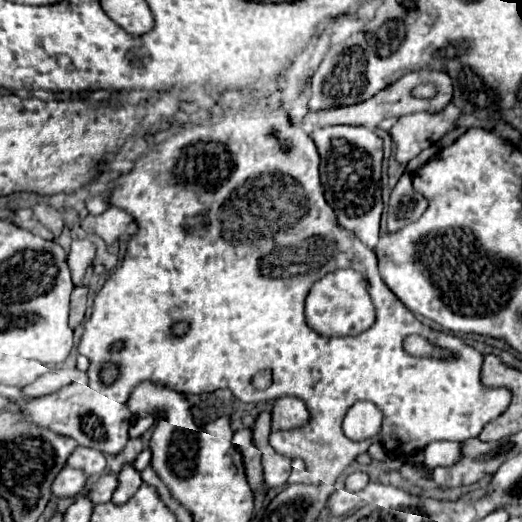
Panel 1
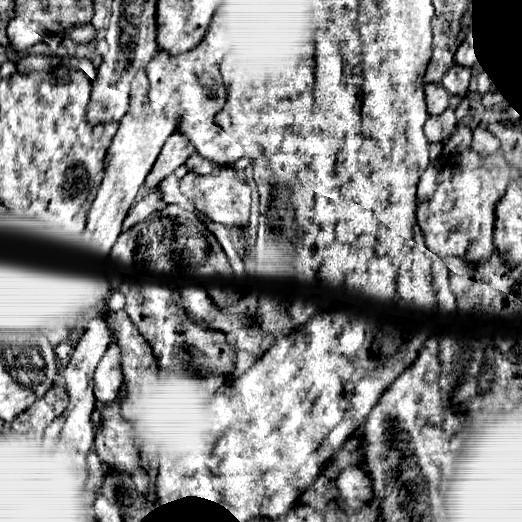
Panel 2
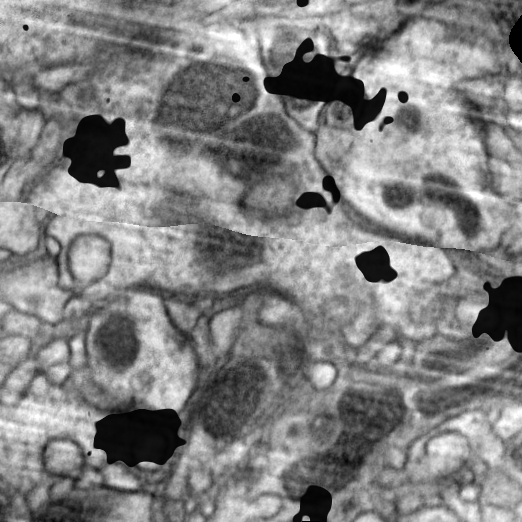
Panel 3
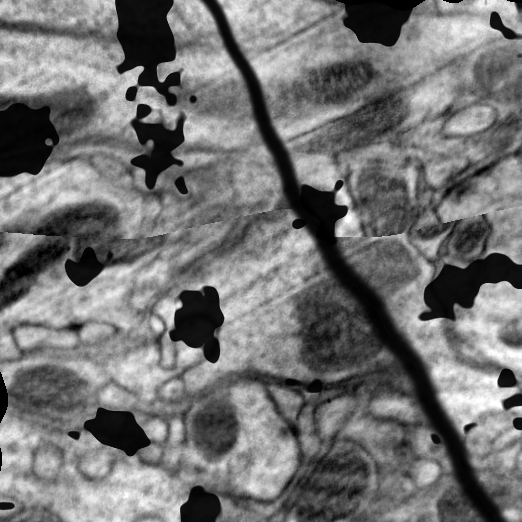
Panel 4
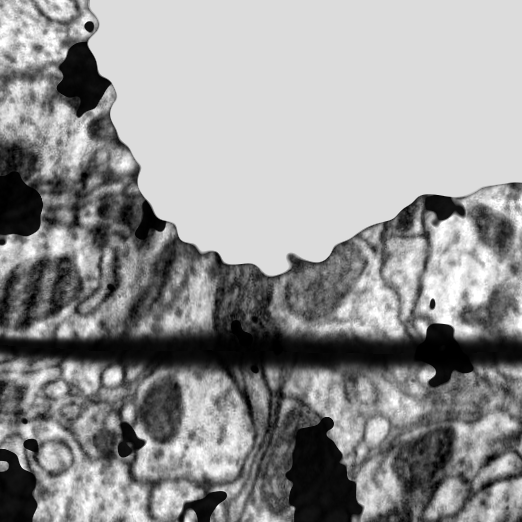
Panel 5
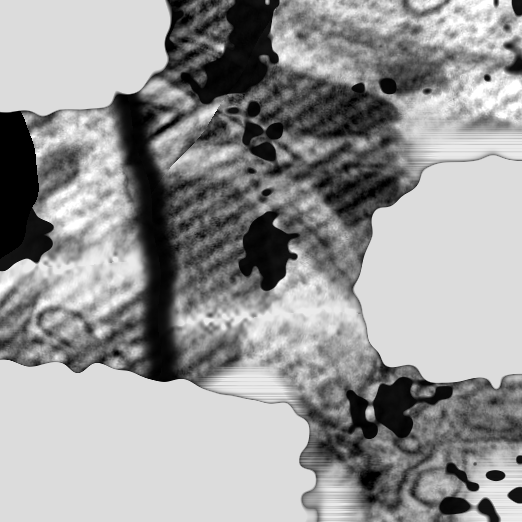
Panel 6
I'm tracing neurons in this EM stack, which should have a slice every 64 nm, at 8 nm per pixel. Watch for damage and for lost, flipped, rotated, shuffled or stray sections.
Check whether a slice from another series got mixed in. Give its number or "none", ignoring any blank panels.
2

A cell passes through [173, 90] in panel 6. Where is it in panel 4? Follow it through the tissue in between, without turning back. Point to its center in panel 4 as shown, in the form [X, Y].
[381, 152]

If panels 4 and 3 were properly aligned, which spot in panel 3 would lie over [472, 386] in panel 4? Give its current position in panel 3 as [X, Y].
[401, 256]

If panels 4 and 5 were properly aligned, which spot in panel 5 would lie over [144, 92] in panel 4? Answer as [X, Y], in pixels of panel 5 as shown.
[72, 134]

